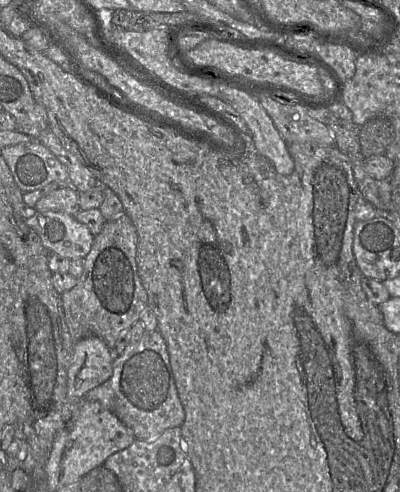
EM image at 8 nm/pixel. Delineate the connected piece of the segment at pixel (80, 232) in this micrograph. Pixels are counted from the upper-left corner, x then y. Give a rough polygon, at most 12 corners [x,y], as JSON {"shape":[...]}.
{"shape":[[26,207],[25,223],[51,252],[84,259],[94,236],[75,217]]}

